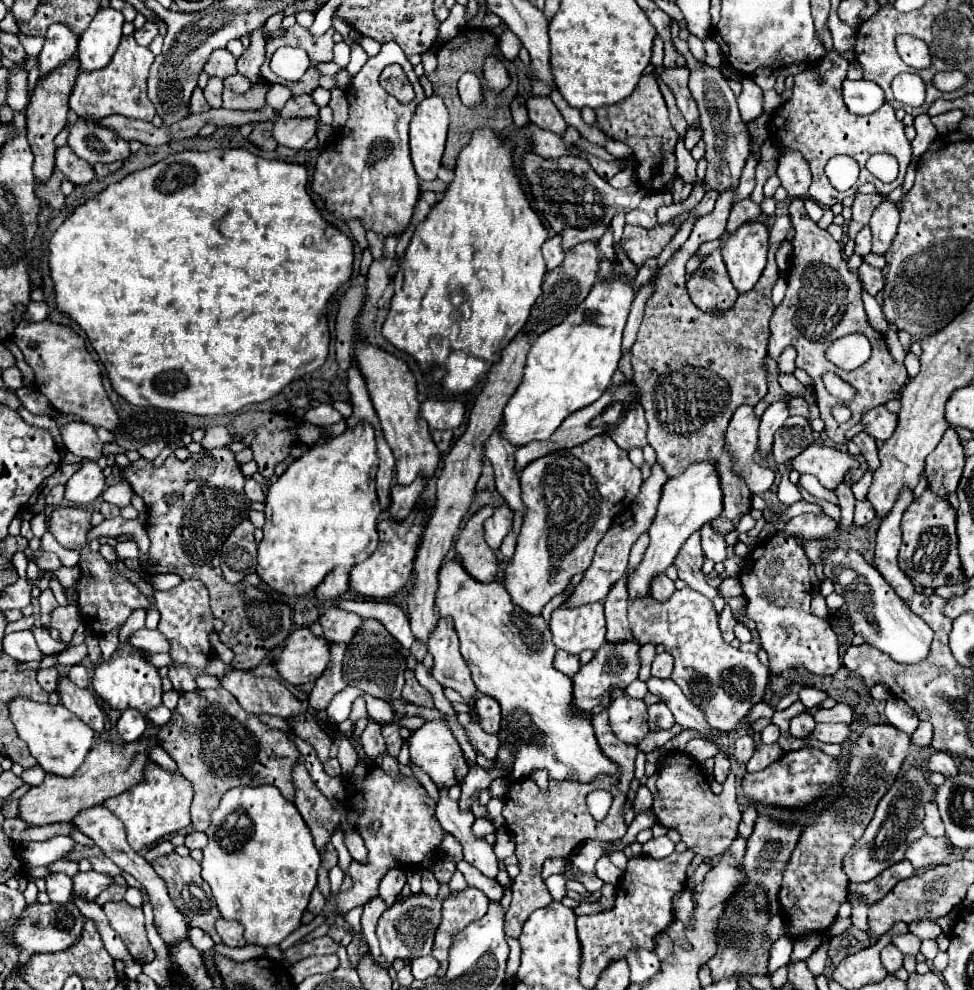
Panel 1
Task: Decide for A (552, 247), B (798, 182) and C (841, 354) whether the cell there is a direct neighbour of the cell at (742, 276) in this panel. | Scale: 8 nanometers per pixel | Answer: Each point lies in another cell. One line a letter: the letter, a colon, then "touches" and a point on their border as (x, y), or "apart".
A: apart
B: apart
C: apart

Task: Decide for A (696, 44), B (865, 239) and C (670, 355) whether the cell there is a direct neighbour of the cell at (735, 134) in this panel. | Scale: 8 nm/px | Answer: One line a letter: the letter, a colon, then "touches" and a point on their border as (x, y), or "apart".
A: touches (696, 58)
B: apart
C: touches (739, 175)

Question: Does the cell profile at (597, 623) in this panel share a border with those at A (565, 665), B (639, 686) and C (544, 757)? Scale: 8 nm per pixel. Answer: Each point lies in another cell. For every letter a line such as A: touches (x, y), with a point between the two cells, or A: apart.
A: touches (567, 652)
B: apart
C: touches (551, 636)

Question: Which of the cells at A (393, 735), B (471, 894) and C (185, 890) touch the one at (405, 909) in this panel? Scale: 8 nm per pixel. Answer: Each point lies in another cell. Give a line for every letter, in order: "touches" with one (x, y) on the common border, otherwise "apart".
A: apart
B: touches (439, 922)
C: apart

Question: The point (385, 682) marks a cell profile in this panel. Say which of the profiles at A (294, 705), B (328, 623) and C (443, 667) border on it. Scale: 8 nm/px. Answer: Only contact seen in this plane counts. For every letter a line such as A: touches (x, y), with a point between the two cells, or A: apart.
A: apart
B: touches (356, 632)
C: apart

